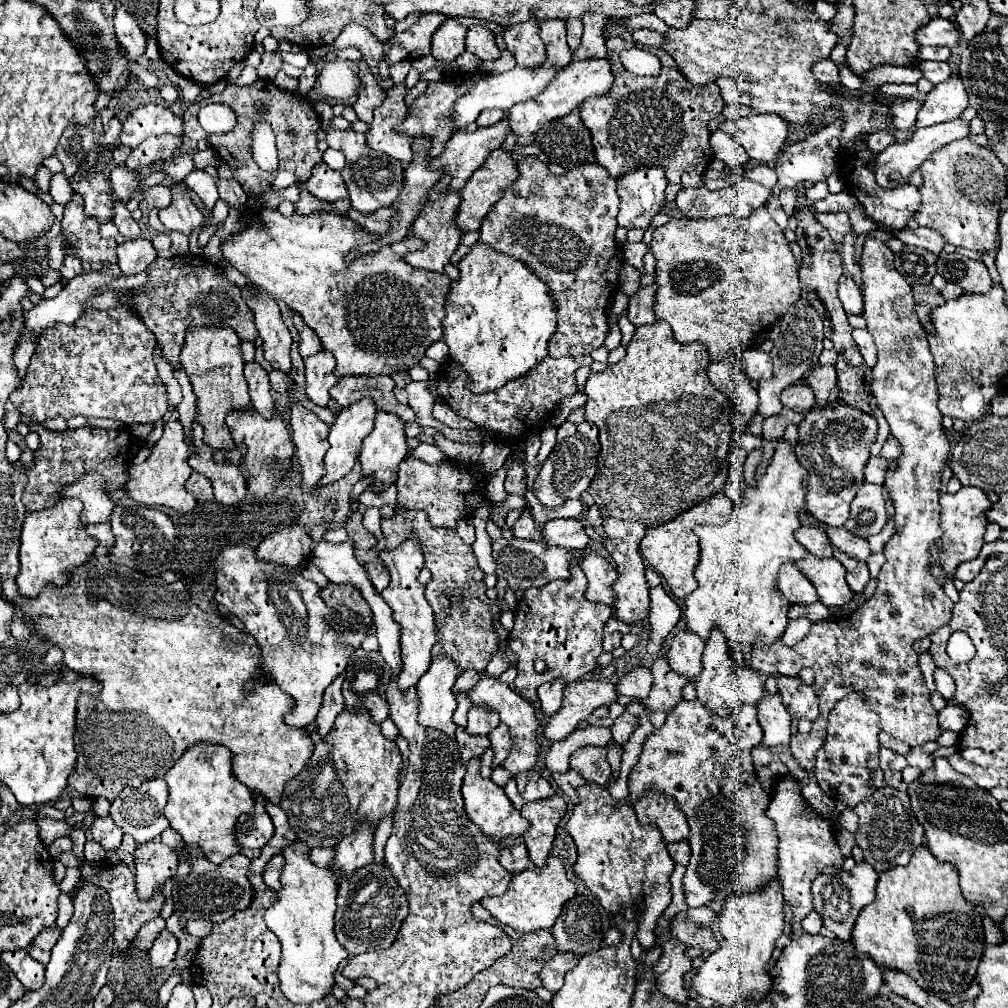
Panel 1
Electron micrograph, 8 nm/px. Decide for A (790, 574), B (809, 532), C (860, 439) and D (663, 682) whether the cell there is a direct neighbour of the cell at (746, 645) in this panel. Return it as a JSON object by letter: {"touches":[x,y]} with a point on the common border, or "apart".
{"A":{"touches":[776,580]},"B":{"touches":[798,540]},"C":{"touches":[804,478]},"D":"apart"}

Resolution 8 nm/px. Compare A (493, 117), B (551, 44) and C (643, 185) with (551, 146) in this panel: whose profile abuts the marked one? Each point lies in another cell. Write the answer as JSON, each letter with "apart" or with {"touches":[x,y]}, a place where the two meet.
{"A":"apart","B":"apart","C":"apart"}

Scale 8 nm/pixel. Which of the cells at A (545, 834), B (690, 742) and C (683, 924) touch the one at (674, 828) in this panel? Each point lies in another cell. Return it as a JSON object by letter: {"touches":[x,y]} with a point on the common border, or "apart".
{"A":"apart","B":{"touches":[676,805]},"C":"apart"}

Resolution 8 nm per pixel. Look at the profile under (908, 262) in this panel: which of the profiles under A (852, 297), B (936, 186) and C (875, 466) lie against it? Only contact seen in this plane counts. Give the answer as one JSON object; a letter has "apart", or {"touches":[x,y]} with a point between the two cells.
{"A":"apart","B":"apart","C":"apart"}

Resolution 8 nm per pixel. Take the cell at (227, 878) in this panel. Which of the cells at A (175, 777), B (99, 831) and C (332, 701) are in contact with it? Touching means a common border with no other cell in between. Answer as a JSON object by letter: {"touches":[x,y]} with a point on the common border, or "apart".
{"A":{"touches":[227,857]},"B":"apart","C":"apart"}

